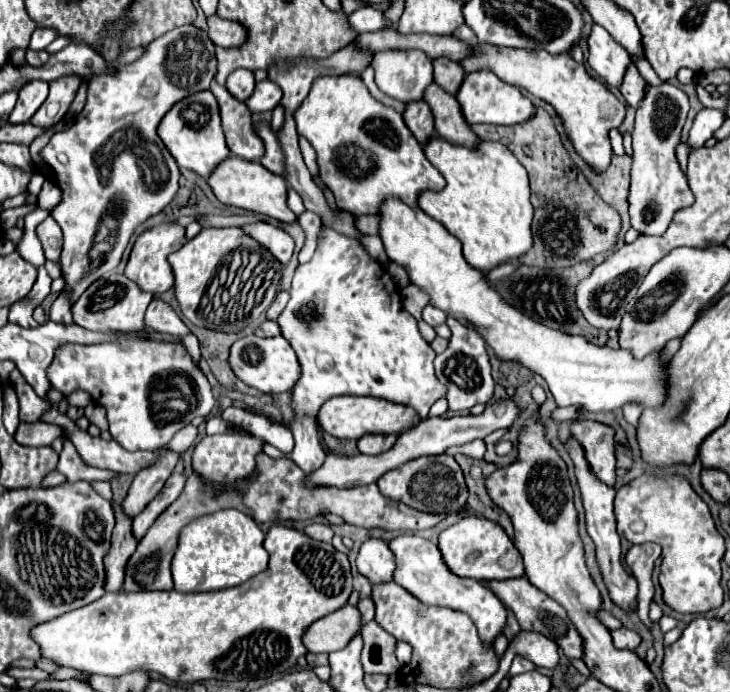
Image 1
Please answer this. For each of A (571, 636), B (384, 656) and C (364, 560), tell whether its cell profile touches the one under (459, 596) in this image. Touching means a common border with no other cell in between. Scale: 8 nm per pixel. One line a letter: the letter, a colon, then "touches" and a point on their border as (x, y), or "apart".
A: touches (495, 595)
B: apart
C: touches (394, 559)

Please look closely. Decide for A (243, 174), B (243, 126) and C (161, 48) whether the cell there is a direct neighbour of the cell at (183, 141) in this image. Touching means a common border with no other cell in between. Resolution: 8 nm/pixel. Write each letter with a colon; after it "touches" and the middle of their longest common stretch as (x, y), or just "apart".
A: touches (218, 165)
B: touches (220, 120)
C: touches (163, 117)

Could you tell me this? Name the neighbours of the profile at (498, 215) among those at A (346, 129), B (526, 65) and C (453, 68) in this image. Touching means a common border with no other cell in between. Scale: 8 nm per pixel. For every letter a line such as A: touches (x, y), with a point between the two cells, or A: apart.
A: touches (441, 175)
B: apart
C: apart

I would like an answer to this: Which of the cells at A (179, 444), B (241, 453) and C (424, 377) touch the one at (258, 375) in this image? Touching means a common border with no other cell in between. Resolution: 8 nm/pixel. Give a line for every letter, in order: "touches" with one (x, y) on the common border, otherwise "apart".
A: apart
B: apart
C: touches (296, 358)

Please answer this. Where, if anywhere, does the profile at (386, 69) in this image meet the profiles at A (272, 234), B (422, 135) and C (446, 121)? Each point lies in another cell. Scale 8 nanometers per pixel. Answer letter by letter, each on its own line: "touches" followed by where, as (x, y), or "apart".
A: apart
B: touches (415, 101)
C: touches (425, 89)

